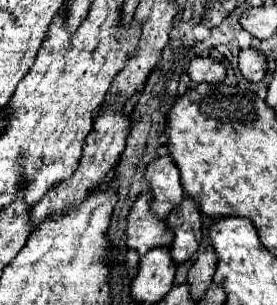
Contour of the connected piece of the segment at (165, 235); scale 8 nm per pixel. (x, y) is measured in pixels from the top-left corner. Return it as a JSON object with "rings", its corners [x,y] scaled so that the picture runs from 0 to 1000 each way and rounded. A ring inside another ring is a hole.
{"rings":[[[523,623],[473,682],[458,715],[458,807],[487,813],[509,839],[567,807],[610,807],[625,793],[625,761],[603,748],[596,721],[560,721],[538,669],[545,630]]]}

